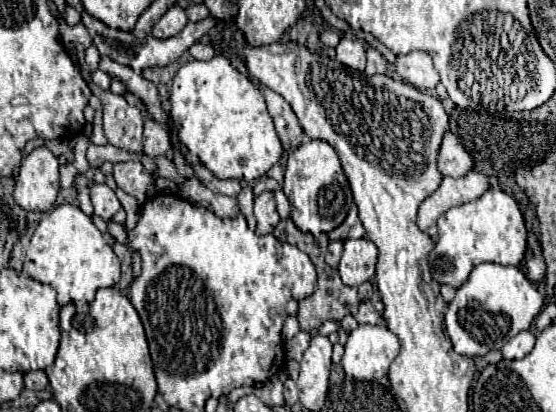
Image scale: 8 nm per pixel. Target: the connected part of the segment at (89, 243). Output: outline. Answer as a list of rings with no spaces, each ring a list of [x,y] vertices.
[[[62,204],[48,212],[30,242],[30,248],[24,258],[24,272],[42,282],[50,284],[58,292],[58,304],[90,304],[98,288],[116,286],[120,280],[120,260],[112,252],[108,240],[92,224],[78,206]]]

